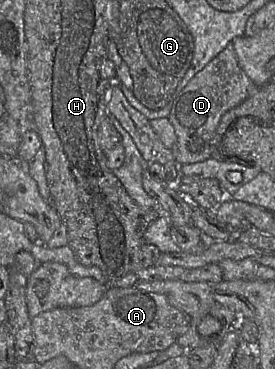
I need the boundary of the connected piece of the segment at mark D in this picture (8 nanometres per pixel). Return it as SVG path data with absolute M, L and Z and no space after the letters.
M233 41L230 42L223 51L192 77L180 92L175 92L172 108L168 116L177 137L175 145L171 148L175 161L184 165L201 162L210 158L212 152L212 140L222 116L230 109L246 100L256 88L258 88L258 86L252 82L240 67Z

